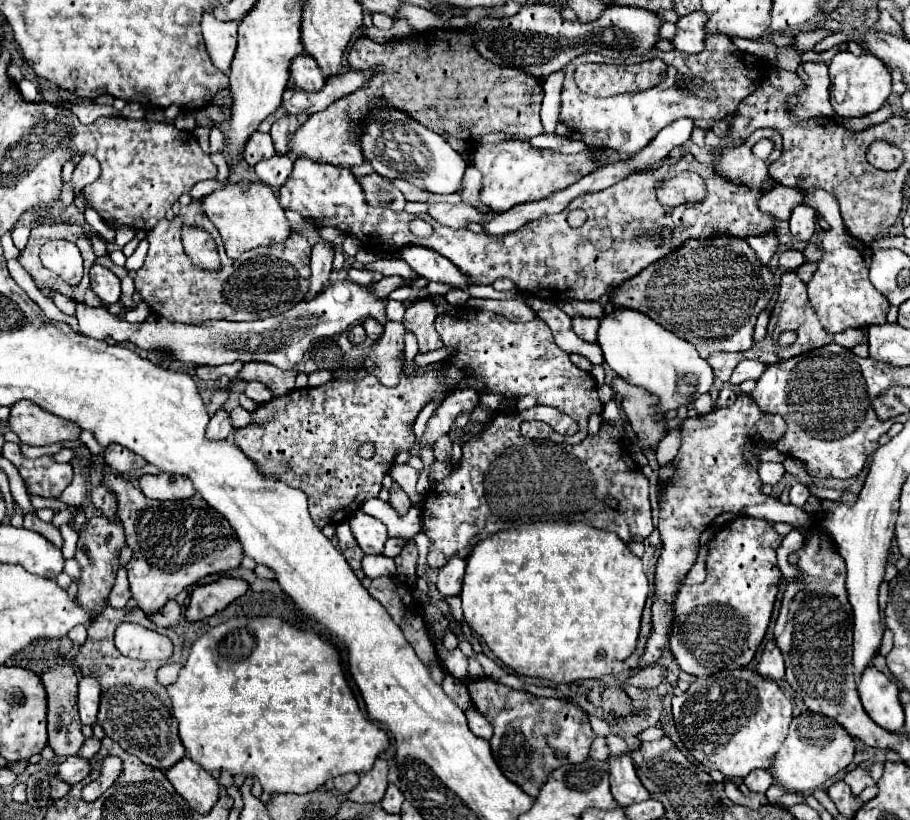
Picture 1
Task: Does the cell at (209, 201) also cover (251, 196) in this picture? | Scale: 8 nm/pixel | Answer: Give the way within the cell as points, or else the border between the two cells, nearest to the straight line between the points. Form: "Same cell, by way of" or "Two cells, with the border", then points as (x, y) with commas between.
Same cell, by way of (230, 209)

